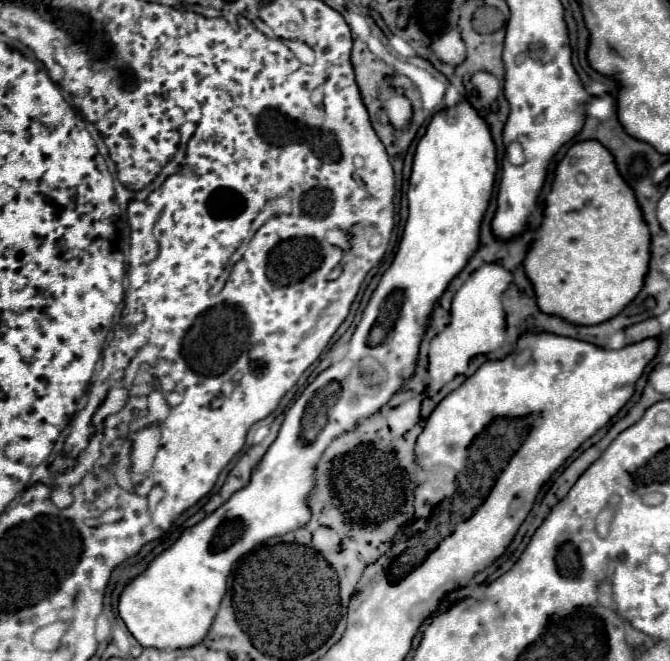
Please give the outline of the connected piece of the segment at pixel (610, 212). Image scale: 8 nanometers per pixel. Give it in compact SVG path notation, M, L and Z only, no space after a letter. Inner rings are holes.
M599 141L575 143L555 169L541 227L523 259L523 269L533 285L537 307L573 325L597 325L615 317L643 287L649 265L649 243L651 233L643 221L635 193L619 175L611 153Z

